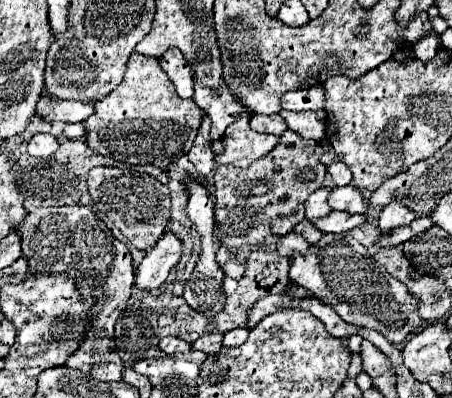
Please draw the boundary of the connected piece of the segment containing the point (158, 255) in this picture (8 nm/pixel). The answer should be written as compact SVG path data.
M166 232L158 240L158 244L146 254L142 264L136 270L136 286L138 288L158 288L166 282L170 270L178 264L182 256L182 242L176 234Z

